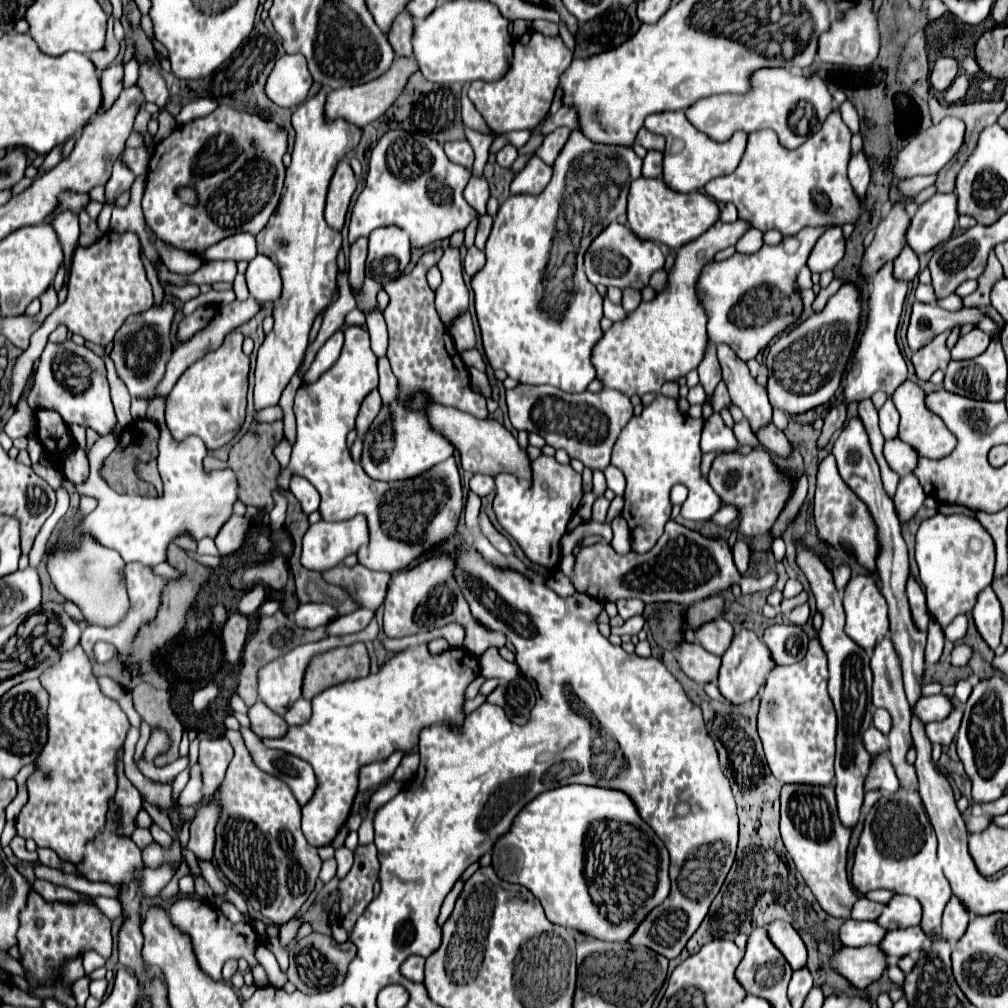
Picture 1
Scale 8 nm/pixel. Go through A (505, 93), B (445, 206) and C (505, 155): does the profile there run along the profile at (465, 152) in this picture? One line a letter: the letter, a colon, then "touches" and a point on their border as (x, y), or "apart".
A: apart
B: touches (451, 161)
C: apart

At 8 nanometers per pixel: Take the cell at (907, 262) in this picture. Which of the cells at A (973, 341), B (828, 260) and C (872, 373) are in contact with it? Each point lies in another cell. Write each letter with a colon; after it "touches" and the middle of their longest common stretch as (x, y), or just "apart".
A: apart
B: apart
C: touches (896, 276)

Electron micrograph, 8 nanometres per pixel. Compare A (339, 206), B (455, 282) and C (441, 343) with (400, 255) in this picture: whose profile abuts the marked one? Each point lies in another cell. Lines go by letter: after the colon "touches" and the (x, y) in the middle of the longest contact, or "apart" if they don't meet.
A: apart
B: apart
C: touches (393, 279)

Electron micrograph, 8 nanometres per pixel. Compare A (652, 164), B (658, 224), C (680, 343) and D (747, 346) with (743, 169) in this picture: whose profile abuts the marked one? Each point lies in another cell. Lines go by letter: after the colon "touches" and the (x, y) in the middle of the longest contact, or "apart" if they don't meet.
A: apart
B: touches (710, 196)
C: touches (747, 220)
D: touches (805, 227)

